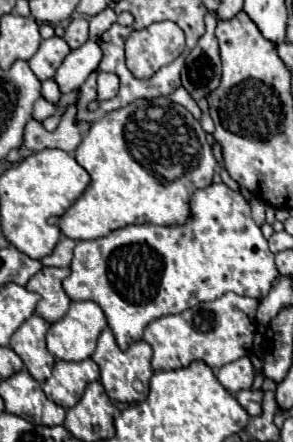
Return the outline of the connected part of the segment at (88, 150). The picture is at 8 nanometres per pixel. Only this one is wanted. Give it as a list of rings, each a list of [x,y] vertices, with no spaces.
[[[169,97],[139,99],[129,103],[127,107],[107,113],[103,119],[91,125],[89,133],[83,137],[81,145],[75,151],[75,159],[91,175],[91,185],[65,211],[65,215],[53,219],[53,223],[61,227],[63,235],[75,241],[99,239],[101,235],[109,235],[111,231],[123,229],[127,225],[187,223],[191,219],[189,197],[193,195],[193,191],[211,185],[217,167],[217,161],[211,153],[211,147],[199,121],[183,105],[179,105],[177,111],[177,105]]]

